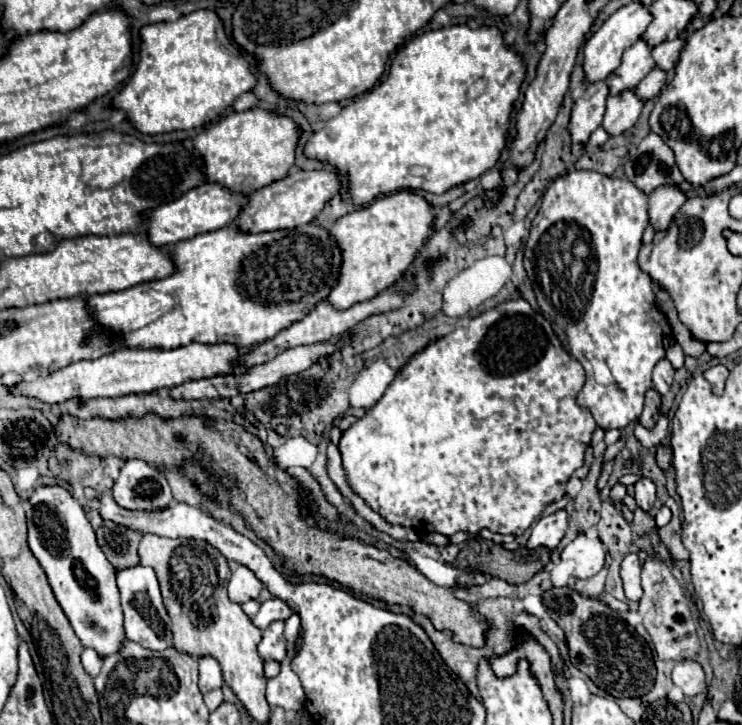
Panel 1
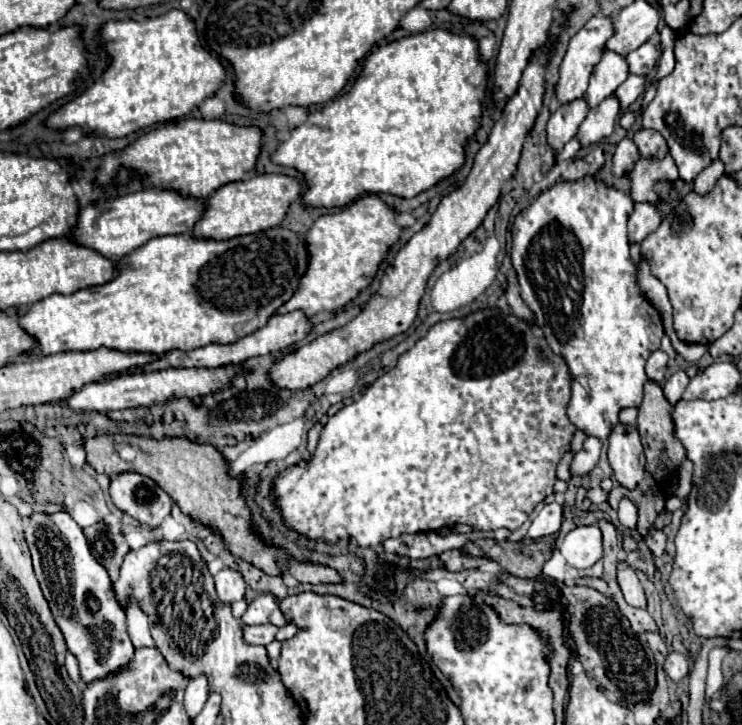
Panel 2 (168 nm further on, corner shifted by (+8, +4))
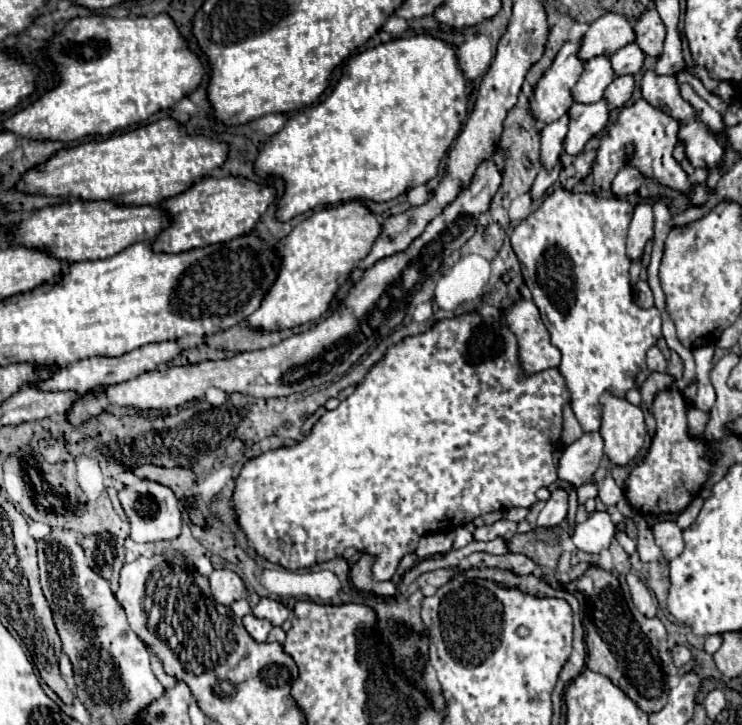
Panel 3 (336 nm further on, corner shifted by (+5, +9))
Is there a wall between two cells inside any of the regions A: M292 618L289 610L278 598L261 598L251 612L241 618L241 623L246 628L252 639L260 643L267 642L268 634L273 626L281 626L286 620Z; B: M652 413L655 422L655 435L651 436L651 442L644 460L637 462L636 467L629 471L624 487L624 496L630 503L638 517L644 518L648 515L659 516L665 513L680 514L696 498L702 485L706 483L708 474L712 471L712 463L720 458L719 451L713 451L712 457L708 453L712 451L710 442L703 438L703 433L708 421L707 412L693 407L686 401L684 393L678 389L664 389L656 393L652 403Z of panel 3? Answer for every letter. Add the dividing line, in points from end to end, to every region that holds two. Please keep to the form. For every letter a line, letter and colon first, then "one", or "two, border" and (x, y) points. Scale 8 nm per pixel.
A: two, border (251, 613), (259, 618), (266, 619), (272, 626)
B: two, border (691, 404), (686, 411), (687, 430), (691, 435), (699, 435), (701, 437)

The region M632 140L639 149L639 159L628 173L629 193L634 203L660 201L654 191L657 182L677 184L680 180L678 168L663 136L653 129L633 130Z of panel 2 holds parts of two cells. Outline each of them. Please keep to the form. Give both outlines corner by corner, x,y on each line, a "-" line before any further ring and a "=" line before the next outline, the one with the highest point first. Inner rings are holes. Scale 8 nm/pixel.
653,129
633,130
631,134
632,140
639,149
640,155
644,157
660,158
664,154
668,154
668,146
663,136
=
671,153
662,157
644,157
633,164
633,169
628,173
629,193
634,203
643,201
660,201
654,191
657,182
671,182
677,184
680,180
678,168
673,161

